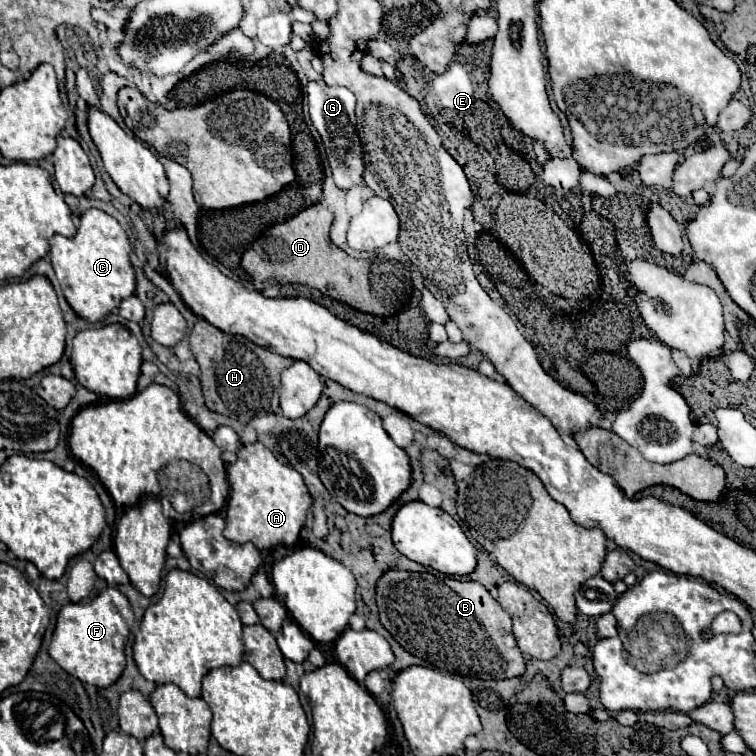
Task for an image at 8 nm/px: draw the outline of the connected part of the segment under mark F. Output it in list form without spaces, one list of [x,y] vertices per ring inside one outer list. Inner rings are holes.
[[[103,589],[89,603],[69,603],[57,617],[57,627],[49,645],[49,655],[69,675],[95,687],[113,685],[125,669],[125,643],[134,612],[119,589]]]

